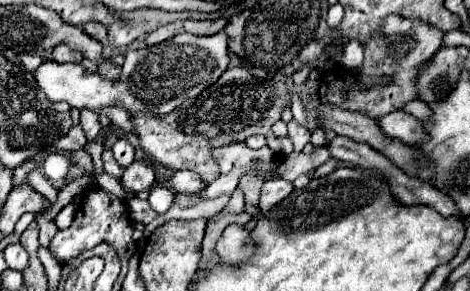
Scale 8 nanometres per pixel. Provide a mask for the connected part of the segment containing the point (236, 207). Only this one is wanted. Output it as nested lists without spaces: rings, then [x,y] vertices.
[[[235,189],[235,191],[231,193],[231,199],[229,199],[229,203],[225,205],[225,209],[223,209],[221,213],[243,213],[243,211],[245,211],[243,193],[241,193],[241,189]]]

